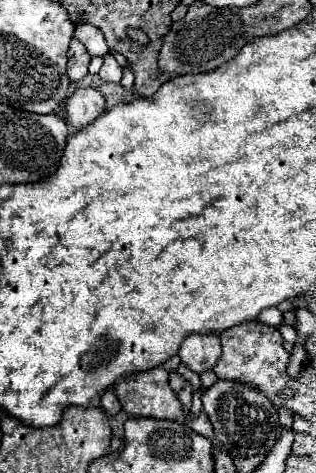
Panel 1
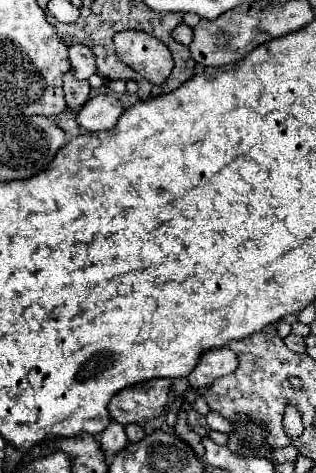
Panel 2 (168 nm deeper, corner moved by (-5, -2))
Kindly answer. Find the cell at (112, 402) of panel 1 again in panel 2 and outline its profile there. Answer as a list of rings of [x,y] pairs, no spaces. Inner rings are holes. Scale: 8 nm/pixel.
[[[111,418],[111,426],[103,432],[103,436],[99,436],[99,444],[103,446],[103,450],[105,450],[107,456],[111,456],[111,454],[119,452],[121,448],[125,448],[125,444],[127,444],[125,426]]]

